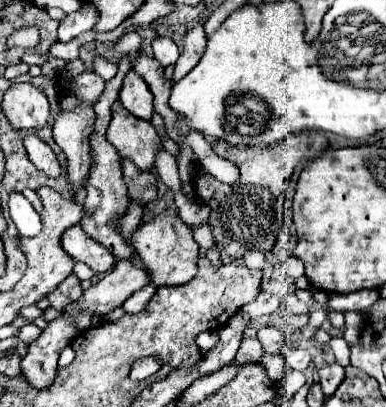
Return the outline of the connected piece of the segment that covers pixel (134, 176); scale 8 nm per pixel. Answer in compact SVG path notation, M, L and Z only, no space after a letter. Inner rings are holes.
M129 159L121 161L123 165L123 179L129 191L129 197L141 203L151 203L157 197L157 181L153 173L143 173L139 169L135 169L135 165Z

